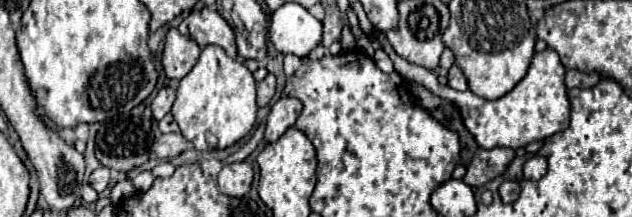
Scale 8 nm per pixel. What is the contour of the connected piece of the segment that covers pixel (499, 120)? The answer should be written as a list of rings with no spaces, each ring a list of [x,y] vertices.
[[[380,34],[380,44],[388,52],[388,56],[392,58],[394,68],[402,78],[422,84],[426,90],[434,92],[436,96],[440,96],[444,100],[458,102],[458,108],[462,110],[462,118],[466,122],[466,128],[470,130],[470,134],[476,138],[476,142],[482,148],[506,146],[506,148],[516,150],[516,148],[528,146],[530,142],[544,140],[556,132],[566,130],[566,126],[570,122],[568,120],[570,118],[570,100],[568,100],[568,90],[564,86],[564,74],[566,72],[564,72],[560,58],[558,58],[558,52],[552,48],[546,48],[544,52],[534,54],[528,74],[508,94],[504,94],[498,100],[486,100],[486,98],[476,96],[472,90],[458,92],[450,86],[442,86],[433,71],[426,70],[422,66],[416,66],[416,64],[410,64],[404,58],[400,58],[398,54],[394,54],[394,50],[386,42],[384,34]]]

